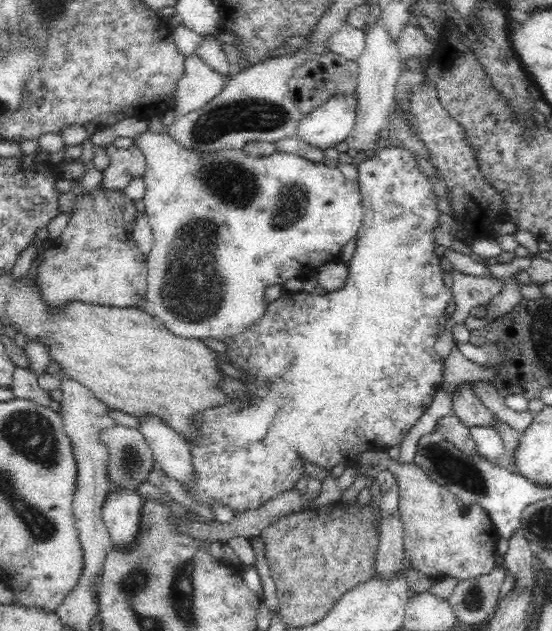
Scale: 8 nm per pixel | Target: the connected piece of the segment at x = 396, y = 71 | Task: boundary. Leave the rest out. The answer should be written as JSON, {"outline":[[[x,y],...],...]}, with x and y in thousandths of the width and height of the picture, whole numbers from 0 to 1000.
{"outline":[[[690,27],[672,33],[659,51],[659,81],[649,89],[647,139],[649,155],[645,195],[638,211],[623,223],[630,236],[661,239],[670,250],[683,239],[685,209],[703,201],[705,182],[716,163],[719,125],[728,116],[726,90],[717,63],[710,62],[690,36]]]}

